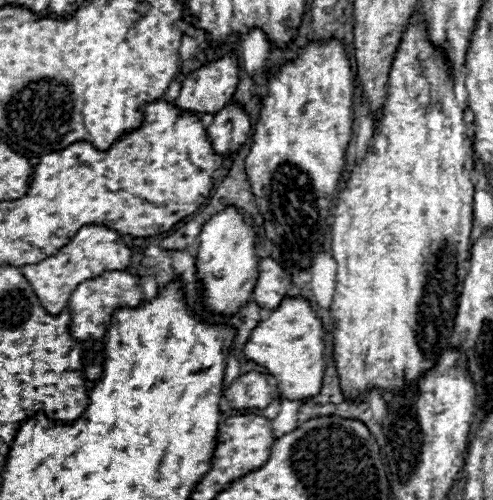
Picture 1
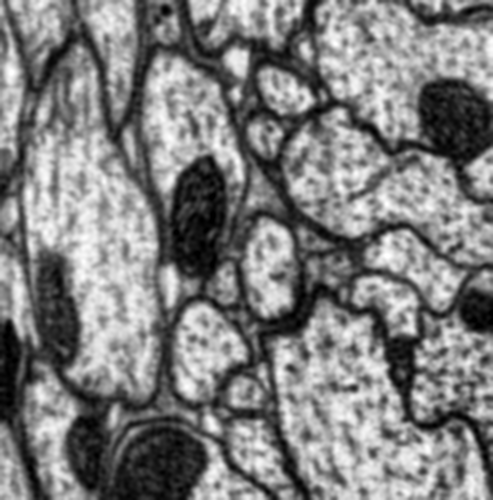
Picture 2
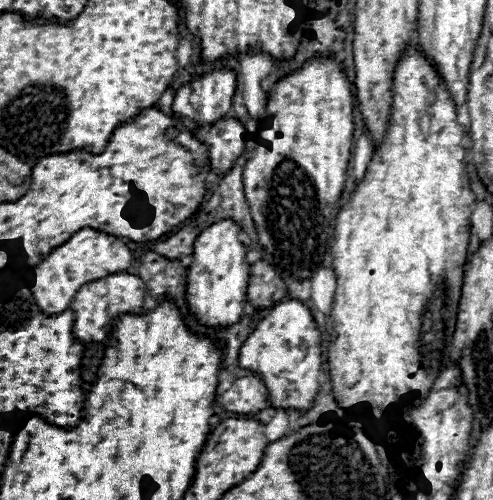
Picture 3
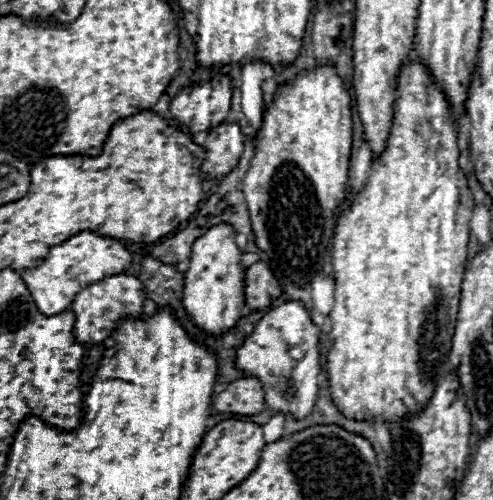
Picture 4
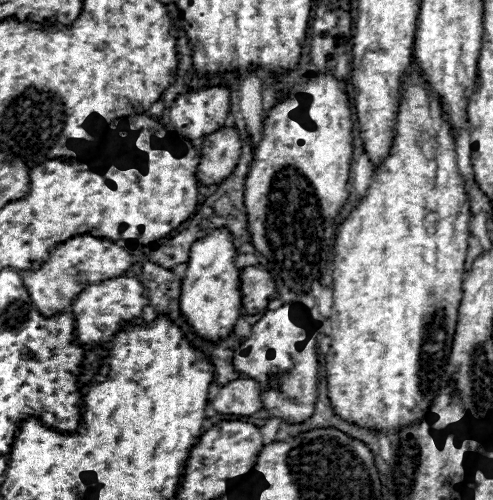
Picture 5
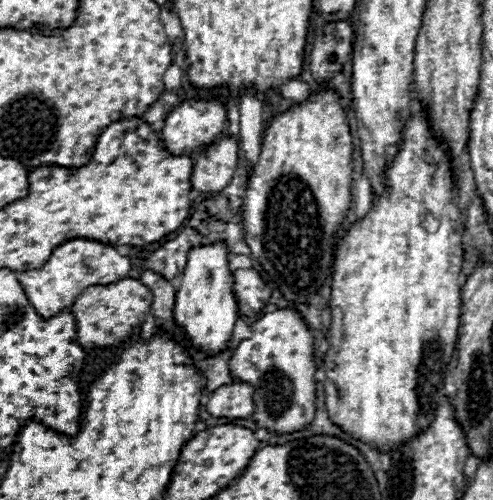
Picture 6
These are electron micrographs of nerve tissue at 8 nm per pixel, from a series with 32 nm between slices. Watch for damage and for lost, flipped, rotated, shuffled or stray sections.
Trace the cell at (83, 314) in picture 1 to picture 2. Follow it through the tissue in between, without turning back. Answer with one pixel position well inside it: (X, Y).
(396, 302)

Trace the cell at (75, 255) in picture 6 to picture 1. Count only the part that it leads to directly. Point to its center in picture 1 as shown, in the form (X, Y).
(95, 250)

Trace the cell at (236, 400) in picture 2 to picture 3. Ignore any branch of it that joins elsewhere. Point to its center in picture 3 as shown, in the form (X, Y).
(250, 395)

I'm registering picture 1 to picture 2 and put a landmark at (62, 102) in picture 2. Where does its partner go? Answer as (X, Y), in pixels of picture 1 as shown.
(430, 102)

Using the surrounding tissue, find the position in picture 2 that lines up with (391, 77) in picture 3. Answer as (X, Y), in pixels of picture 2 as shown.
(101, 77)

